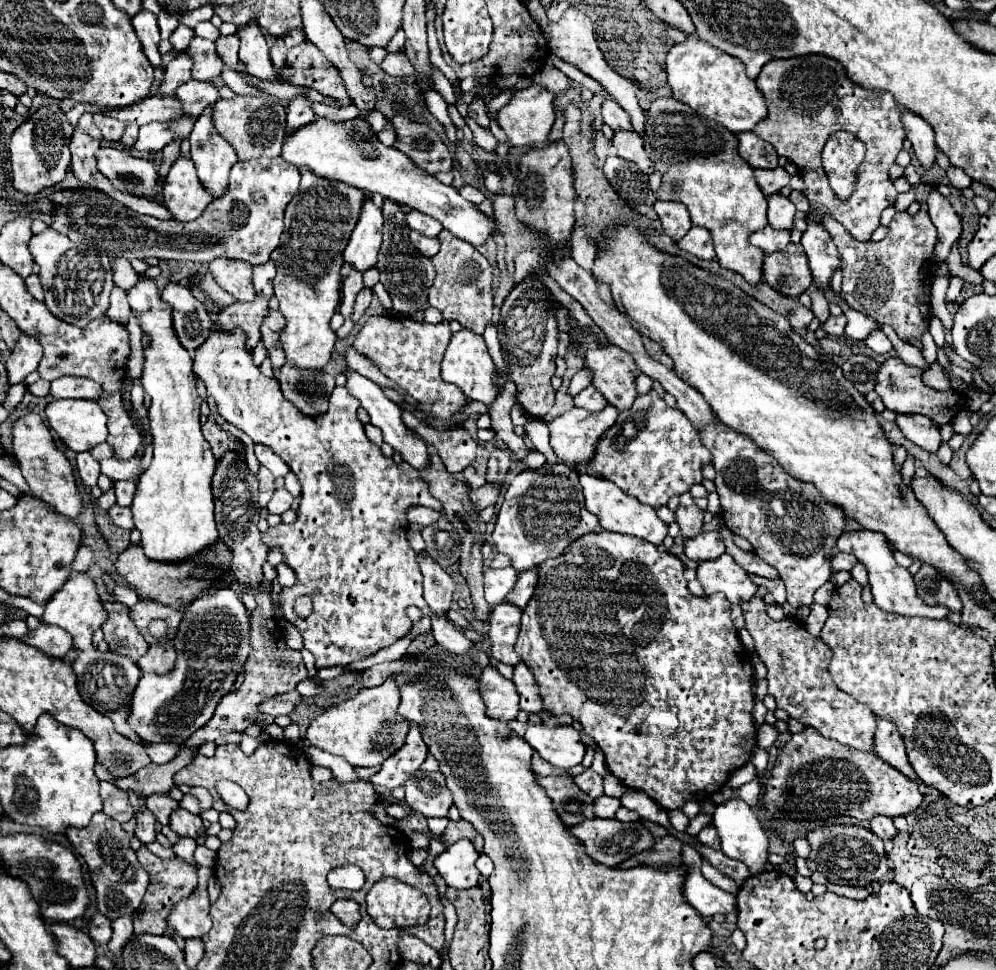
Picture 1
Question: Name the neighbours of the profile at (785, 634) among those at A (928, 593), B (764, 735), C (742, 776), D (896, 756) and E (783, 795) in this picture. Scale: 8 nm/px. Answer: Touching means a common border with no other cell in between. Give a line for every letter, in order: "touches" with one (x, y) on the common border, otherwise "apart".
A: apart
B: apart
C: apart
D: touches (874, 735)
E: touches (837, 740)

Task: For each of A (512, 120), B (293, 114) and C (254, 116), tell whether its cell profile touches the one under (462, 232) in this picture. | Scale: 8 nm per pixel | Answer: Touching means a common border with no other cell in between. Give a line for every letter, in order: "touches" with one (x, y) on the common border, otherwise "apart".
A: apart
B: touches (302, 126)
C: touches (283, 143)

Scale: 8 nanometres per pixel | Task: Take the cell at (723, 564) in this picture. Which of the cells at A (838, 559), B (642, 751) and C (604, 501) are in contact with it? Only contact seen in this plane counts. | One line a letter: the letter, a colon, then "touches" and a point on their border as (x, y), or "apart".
A: apart
B: touches (721, 593)
C: apart

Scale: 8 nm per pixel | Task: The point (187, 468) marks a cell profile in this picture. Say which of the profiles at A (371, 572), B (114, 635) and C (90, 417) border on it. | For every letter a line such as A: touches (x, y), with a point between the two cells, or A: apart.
A: touches (192, 364)
B: apart
C: apart

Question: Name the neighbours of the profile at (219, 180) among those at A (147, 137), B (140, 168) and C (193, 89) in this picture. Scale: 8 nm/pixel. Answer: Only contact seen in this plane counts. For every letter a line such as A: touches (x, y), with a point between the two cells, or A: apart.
A: touches (192, 127)
B: apart
C: touches (204, 109)

